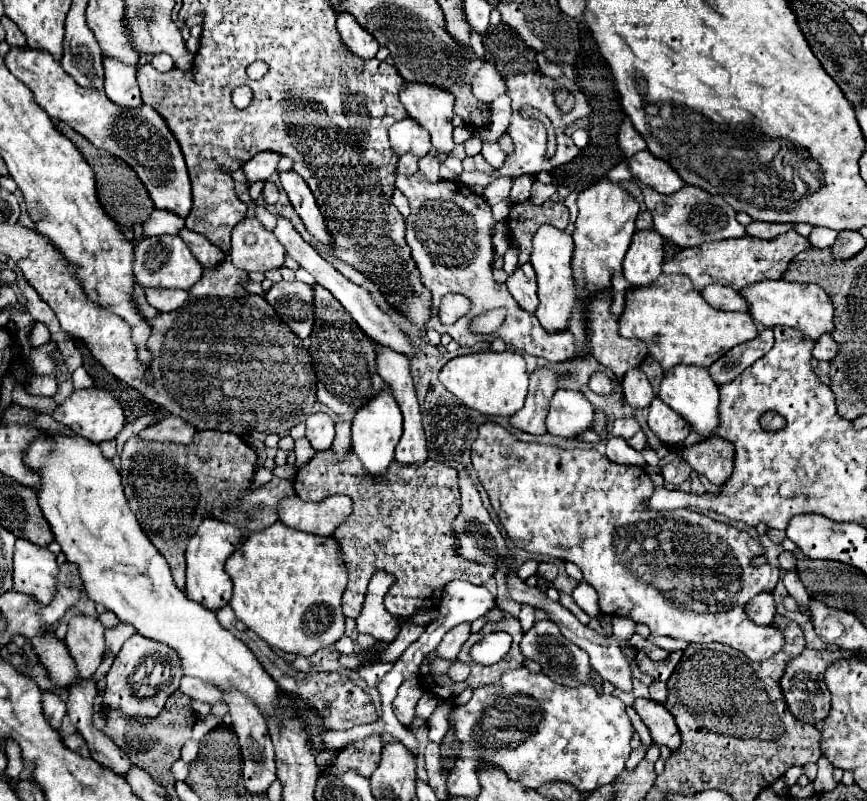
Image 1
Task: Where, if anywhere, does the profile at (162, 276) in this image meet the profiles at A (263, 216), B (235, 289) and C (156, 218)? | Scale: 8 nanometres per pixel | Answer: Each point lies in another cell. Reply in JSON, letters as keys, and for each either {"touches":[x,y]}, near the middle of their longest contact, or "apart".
{"A":"apart","B":{"touches":[196,282]},"C":{"touches":[161,234]}}

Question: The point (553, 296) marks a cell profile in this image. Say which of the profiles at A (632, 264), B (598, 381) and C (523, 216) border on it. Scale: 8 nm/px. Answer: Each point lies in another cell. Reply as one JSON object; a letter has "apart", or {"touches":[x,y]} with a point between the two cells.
{"A":"apart","B":"apart","C":{"touches":[536,232]}}

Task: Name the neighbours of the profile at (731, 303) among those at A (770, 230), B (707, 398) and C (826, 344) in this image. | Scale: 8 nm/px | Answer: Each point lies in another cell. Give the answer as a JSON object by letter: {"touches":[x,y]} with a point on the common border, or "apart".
{"A":"apart","B":"apart","C":"apart"}

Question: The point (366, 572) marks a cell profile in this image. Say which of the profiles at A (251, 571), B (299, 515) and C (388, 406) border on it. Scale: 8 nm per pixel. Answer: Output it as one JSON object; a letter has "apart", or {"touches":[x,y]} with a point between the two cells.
{"A":{"touches":[346,573]},"B":{"touches":[327,497]},"C":{"touches":[364,466]}}

